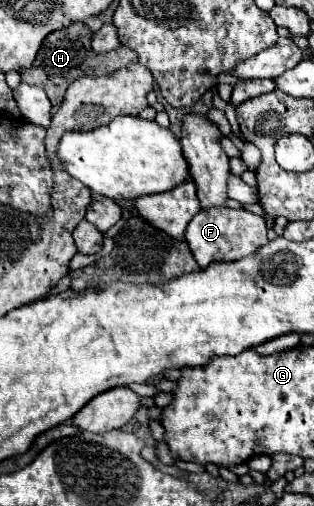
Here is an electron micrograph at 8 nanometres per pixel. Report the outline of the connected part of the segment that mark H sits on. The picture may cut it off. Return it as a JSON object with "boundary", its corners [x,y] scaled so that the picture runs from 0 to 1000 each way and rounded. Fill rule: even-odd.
{"boundary":[[[229,45],[223,57],[166,61],[134,81],[134,93],[127,93],[127,101],[121,101],[102,132],[64,140],[70,160],[134,172],[146,180],[153,196],[166,200],[166,208],[178,211],[178,208],[197,204],[217,168],[229,160],[242,160],[248,152],[268,152],[268,148],[344,148],[344,144],[363,144],[369,136],[401,132],[408,125],[420,125],[420,121],[439,117],[439,105],[414,101],[401,89],[382,89],[376,97],[363,97],[350,105],[312,109],[287,93],[287,73],[293,73],[293,61],[268,45]]]}

